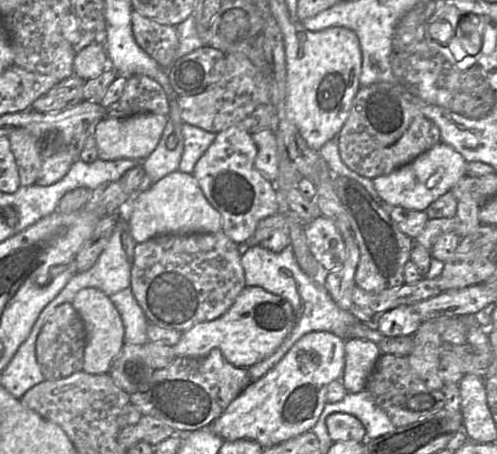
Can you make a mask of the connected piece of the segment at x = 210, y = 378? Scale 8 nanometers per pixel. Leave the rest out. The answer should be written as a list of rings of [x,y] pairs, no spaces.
[[[213,349],[201,357],[176,357],[166,368],[156,370],[138,392],[130,395],[130,403],[135,405],[143,416],[160,419],[178,432],[191,432],[211,425],[251,382],[248,368],[232,365],[219,349]]]

